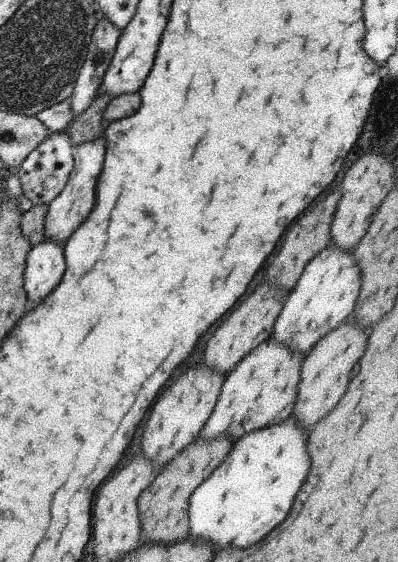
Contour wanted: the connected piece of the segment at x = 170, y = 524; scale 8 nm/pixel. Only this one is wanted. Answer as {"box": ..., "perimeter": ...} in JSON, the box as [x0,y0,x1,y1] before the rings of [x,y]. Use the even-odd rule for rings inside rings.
{"box":[137,435,232,545],"perimeter":[[[224,435],[216,439],[202,439],[197,436],[196,440],[186,445],[174,459],[170,459],[172,463],[170,465],[166,463],[166,469],[160,471],[156,479],[150,483],[150,487],[140,493],[137,499],[138,519],[140,519],[140,529],[148,543],[172,545],[186,539],[186,535],[189,535],[187,531],[190,494],[222,463],[231,445],[232,439]]]}

